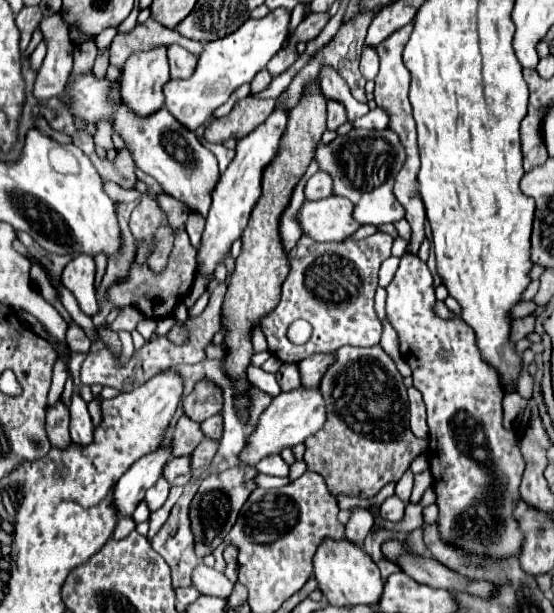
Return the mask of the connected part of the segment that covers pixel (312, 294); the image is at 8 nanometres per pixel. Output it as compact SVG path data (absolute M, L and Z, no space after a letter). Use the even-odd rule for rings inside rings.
M382 231L360 241L346 239L340 243L318 243L308 235L302 235L296 247L288 253L290 273L282 285L282 299L262 321L268 351L284 363L298 363L312 353L326 353L344 345L378 345L382 331L380 319L374 311L374 291L378 287L378 269L382 261L390 257L392 243L394 239ZM296 319L306 319L314 327L314 335L306 345L292 345L286 339L286 329Z

